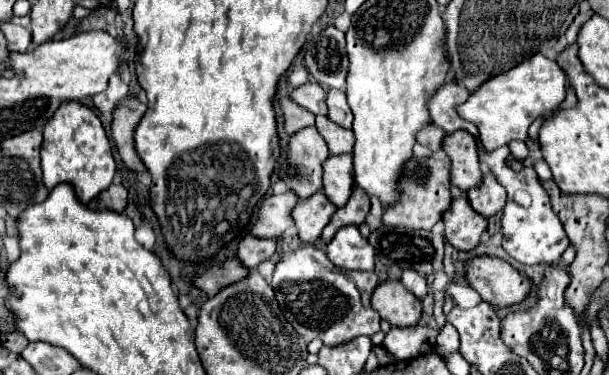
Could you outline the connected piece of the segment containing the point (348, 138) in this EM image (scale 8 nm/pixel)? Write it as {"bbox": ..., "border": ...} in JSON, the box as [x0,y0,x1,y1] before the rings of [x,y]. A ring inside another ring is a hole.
{"bbox":[315,115,355,155],"border":[[[319,115],[315,127],[319,129],[319,133],[323,135],[323,139],[327,141],[327,147],[331,151],[331,155],[341,155],[341,153],[351,153],[353,145],[355,145],[355,135],[351,129],[345,127],[337,127],[329,117]]]}

